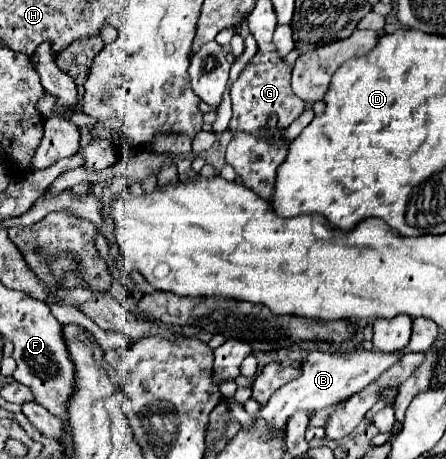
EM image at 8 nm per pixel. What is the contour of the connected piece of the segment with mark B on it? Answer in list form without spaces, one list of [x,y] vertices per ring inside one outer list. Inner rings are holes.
[[[375,349],[371,351],[355,351],[355,353],[321,353],[321,351],[313,351],[309,353],[307,361],[301,367],[301,377],[283,385],[279,391],[275,391],[271,395],[271,399],[261,407],[261,411],[257,413],[269,427],[271,435],[283,433],[287,429],[289,419],[293,417],[295,411],[305,411],[307,415],[313,415],[325,407],[331,407],[335,403],[347,401],[351,395],[359,393],[361,389],[365,389],[373,379],[377,379],[385,369],[389,369],[391,365],[395,365],[399,361],[403,353],[395,353],[395,355],[383,355]]]

